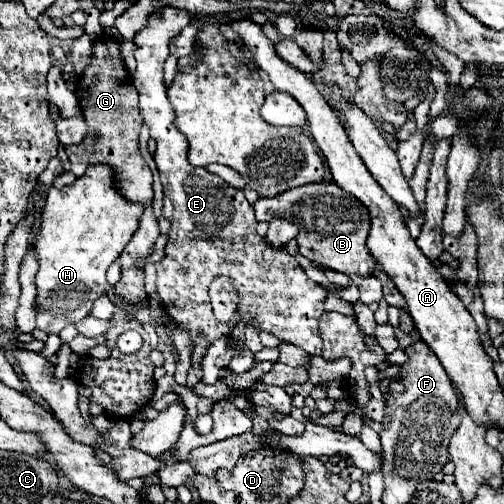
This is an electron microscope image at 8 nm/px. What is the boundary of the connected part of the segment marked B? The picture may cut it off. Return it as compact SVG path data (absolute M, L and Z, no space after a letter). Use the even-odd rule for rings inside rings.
M321 182L299 186L293 190L285 190L281 196L259 198L255 202L257 222L269 222L277 216L285 216L287 220L293 220L293 224L297 224L299 234L295 240L299 244L299 254L303 254L311 262L329 270L343 272L355 284L361 284L363 278L373 276L375 260L367 250L367 234L371 226L369 212L355 196L349 196L337 184Z

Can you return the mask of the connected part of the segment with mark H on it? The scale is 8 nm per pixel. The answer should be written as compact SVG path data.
M99 164L89 166L73 184L63 188L53 186L47 192L41 234L33 244L33 252L39 256L37 318L43 322L41 326L47 328L53 316L55 334L89 316L93 302L103 294L109 294L115 306L127 304L127 308L149 308L149 300L133 302L119 298L105 278L107 268L119 258L131 236L137 232L143 214L143 204L125 200L121 192L117 192L115 182L115 172L109 166Z

